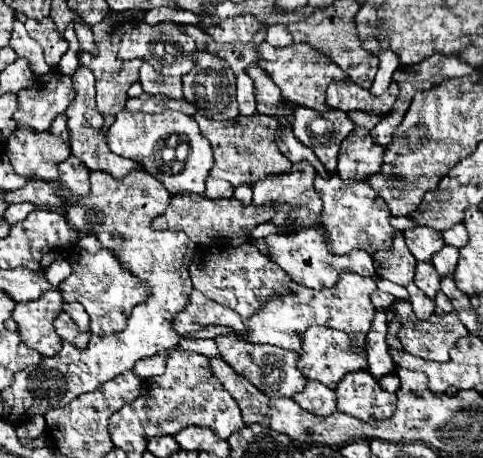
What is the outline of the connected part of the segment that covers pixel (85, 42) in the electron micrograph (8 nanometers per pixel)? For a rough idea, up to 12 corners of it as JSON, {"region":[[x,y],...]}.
{"region":[[75,23],[75,33],[83,51],[93,51],[93,31],[89,25]]}

